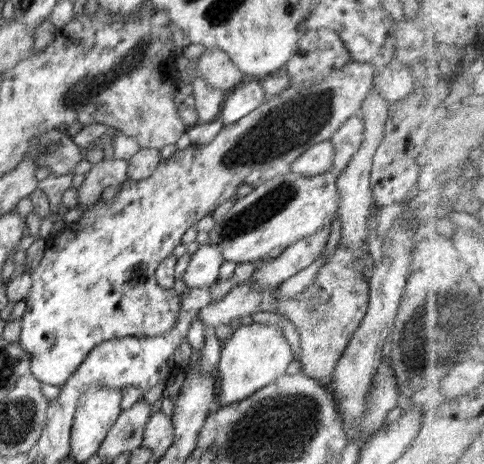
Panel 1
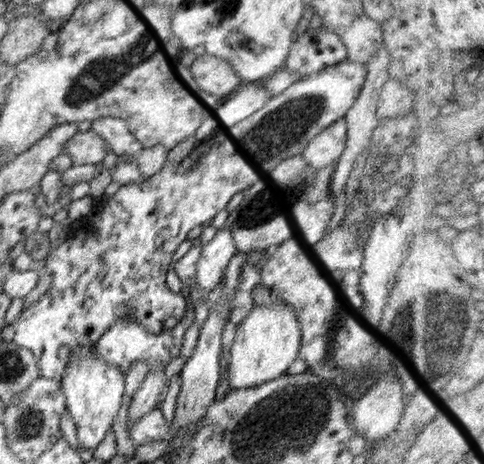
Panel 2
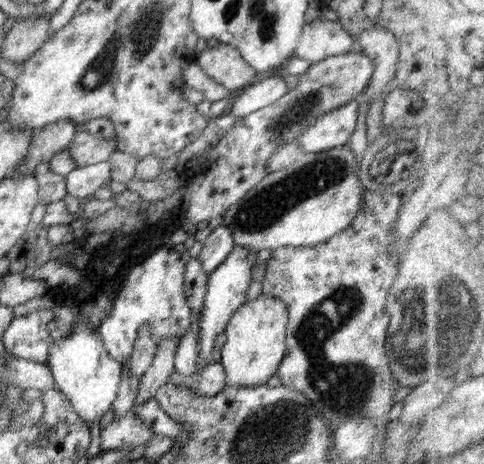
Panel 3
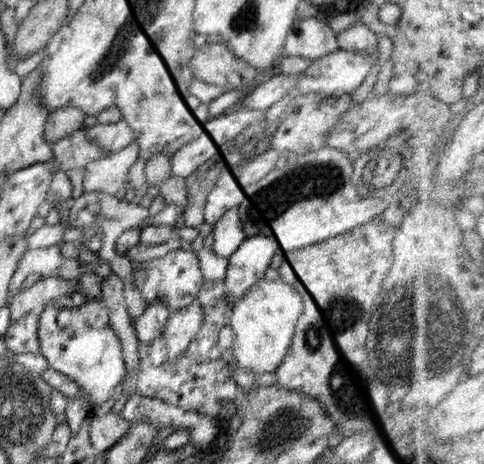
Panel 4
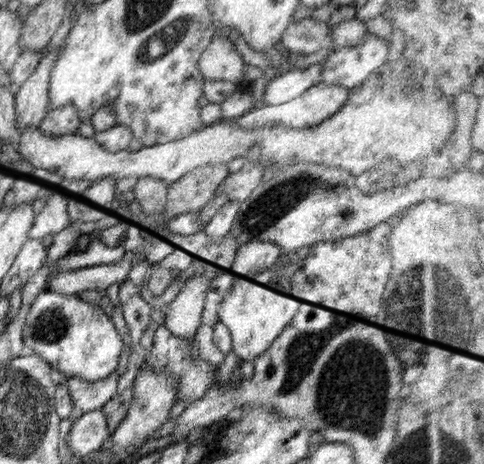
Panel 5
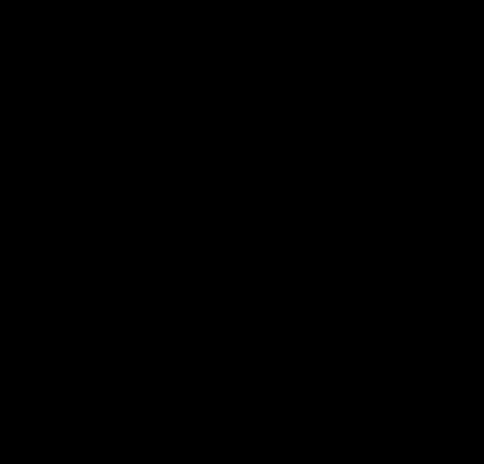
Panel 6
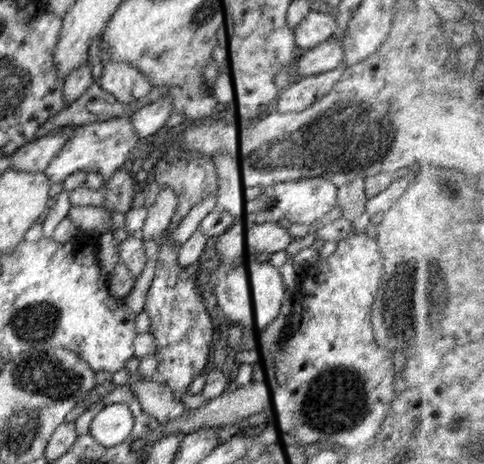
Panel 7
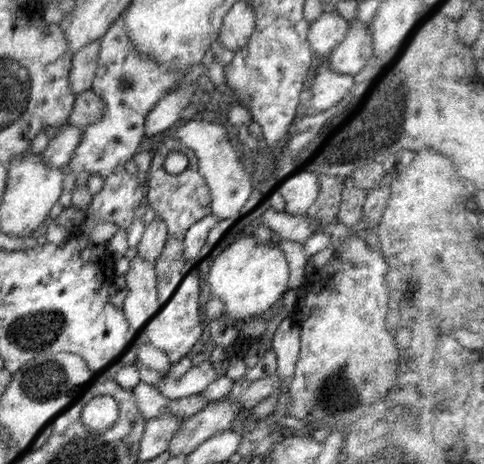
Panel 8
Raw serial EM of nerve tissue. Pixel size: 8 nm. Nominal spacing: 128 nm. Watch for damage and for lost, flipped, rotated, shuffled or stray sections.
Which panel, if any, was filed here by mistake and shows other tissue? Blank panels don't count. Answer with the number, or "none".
none

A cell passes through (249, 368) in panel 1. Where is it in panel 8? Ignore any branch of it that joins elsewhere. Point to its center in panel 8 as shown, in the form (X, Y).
(251, 279)

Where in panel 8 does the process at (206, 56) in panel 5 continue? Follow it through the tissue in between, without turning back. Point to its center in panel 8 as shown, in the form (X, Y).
(240, 23)

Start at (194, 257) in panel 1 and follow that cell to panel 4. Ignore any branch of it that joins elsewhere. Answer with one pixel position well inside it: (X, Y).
(228, 234)

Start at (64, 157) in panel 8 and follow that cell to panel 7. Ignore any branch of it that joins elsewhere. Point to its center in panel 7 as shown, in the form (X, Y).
(35, 157)

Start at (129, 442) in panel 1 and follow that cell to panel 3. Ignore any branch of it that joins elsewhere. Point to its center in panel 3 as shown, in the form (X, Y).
(162, 369)

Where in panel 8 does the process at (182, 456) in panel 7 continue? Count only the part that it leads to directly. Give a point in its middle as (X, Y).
(219, 417)

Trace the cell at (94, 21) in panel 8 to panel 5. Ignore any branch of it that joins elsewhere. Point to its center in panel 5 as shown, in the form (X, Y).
(34, 100)

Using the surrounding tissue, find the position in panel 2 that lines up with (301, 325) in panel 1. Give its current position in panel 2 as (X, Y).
(313, 315)

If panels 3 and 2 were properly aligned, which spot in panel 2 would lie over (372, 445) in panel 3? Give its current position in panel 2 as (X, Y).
(383, 436)

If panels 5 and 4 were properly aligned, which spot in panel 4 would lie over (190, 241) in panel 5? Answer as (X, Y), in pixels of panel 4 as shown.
(201, 229)

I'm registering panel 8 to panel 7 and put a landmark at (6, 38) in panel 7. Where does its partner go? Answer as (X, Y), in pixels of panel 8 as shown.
(3, 41)

